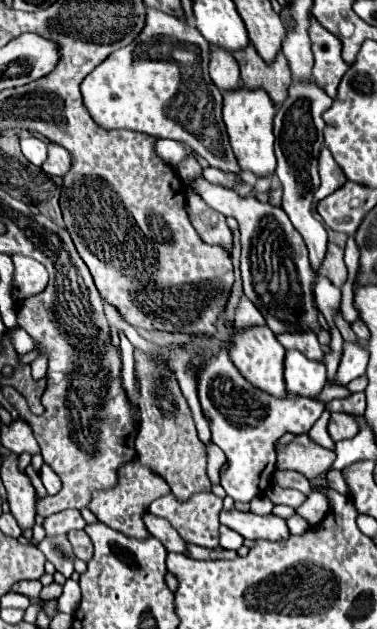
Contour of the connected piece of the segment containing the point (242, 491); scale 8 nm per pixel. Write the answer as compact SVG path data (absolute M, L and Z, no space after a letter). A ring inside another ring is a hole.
M220 348L214 356L194 356L190 360L198 368L198 400L202 412L210 424L212 442L220 446L226 454L228 468L220 476L220 484L226 494L236 502L250 502L254 496L262 494L276 470L274 442L284 434L308 434L314 422L322 416L326 404L310 398L276 398L260 388L254 388L232 364L228 352ZM266 468L266 480L262 472Z

